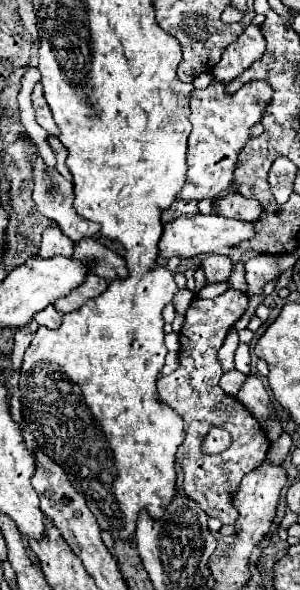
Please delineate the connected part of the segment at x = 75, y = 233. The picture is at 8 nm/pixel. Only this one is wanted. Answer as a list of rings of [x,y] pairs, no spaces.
[[[33,154],[33,180],[35,180],[35,188],[33,188],[33,200],[37,210],[47,216],[49,220],[57,222],[57,226],[73,240],[73,242],[81,242],[83,238],[95,238],[101,230],[101,224],[95,224],[91,220],[81,218],[75,208],[73,208],[73,184],[69,180],[65,180],[55,168],[47,168],[43,164],[43,160],[39,158],[39,154]]]

